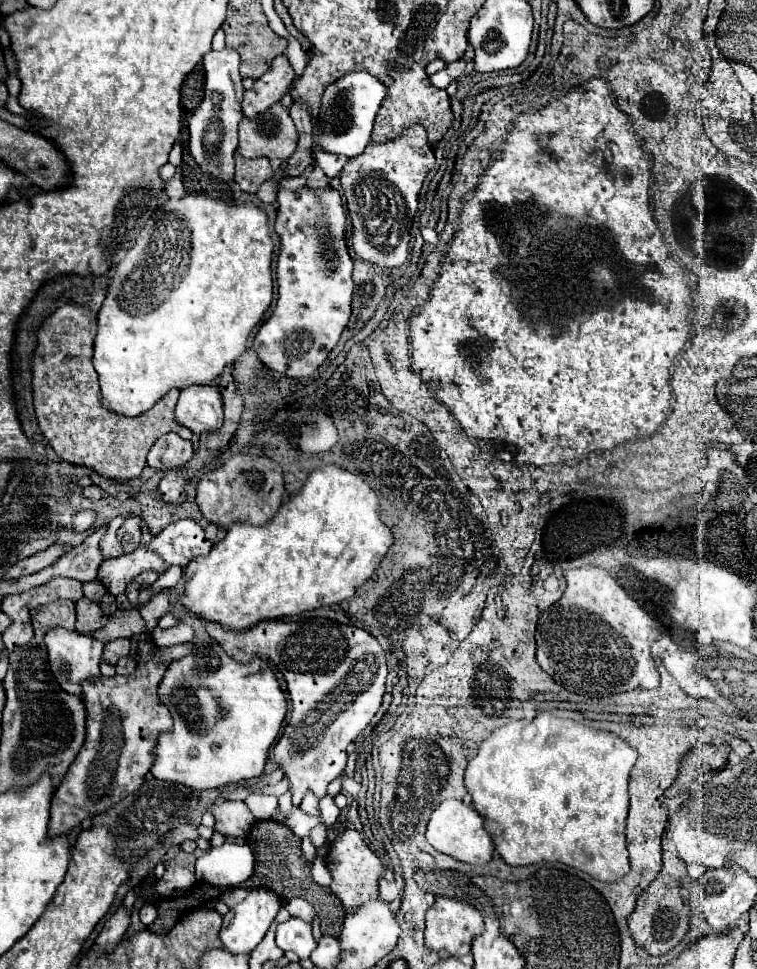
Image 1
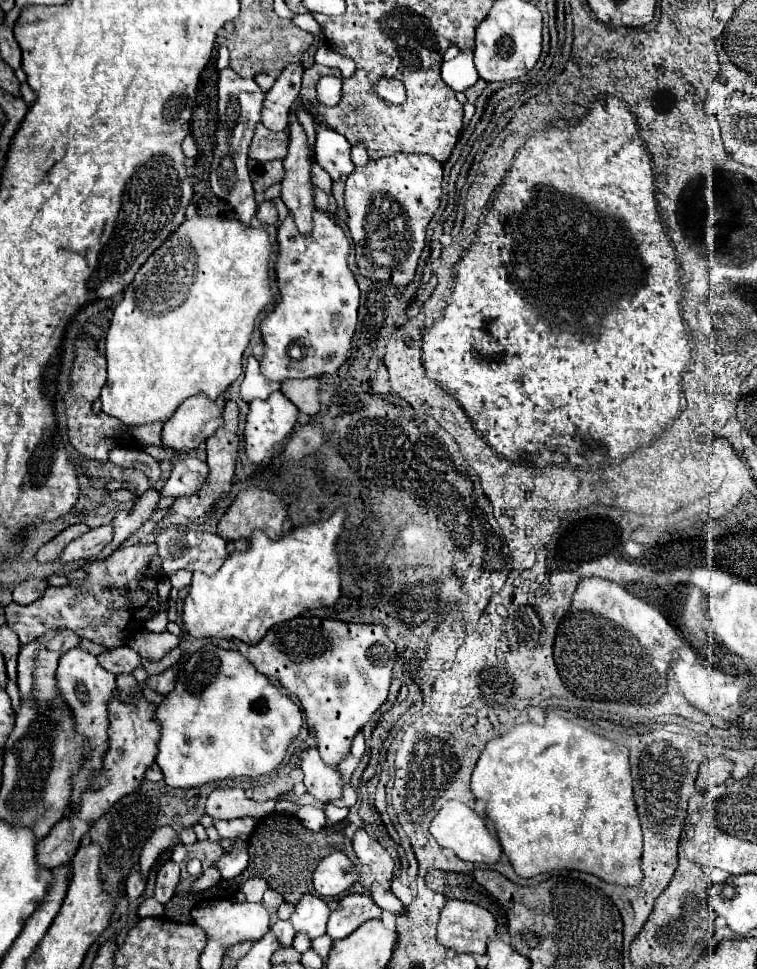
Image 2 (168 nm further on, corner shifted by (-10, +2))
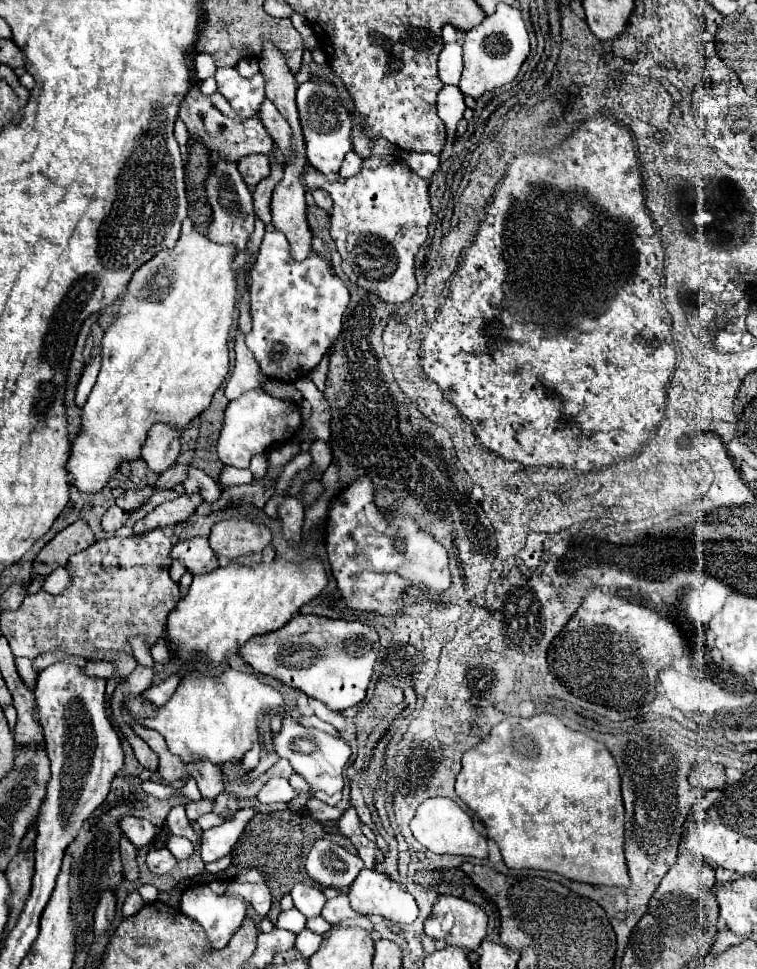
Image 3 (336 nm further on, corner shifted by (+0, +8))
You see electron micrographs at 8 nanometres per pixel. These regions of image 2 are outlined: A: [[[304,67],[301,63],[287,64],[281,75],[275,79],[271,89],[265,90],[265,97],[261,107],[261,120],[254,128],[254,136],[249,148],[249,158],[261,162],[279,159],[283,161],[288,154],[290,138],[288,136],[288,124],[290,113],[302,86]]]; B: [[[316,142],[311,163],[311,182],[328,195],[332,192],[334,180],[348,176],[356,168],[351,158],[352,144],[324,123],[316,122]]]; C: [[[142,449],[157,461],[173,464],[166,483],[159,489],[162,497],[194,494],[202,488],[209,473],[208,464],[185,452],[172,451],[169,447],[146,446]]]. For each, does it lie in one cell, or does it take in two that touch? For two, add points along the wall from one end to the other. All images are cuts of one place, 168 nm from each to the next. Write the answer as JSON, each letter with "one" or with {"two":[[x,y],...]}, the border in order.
{"A":{"two":[[260,121],[272,131],[287,131]]},"B":{"two":[[314,161],[323,170],[333,180]]},"C":"one"}

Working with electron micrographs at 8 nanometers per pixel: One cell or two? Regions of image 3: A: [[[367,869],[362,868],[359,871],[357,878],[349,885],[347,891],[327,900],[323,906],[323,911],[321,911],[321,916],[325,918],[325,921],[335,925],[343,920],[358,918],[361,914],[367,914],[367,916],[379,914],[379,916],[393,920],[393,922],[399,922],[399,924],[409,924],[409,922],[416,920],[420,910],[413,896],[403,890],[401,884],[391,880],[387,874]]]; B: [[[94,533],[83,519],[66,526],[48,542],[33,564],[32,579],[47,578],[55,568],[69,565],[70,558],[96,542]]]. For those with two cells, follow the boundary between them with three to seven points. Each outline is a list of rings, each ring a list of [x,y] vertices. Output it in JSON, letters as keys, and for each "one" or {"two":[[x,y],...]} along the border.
{"A":{"two":[[347,891],[349,904],[360,914]]},"B":"one"}

